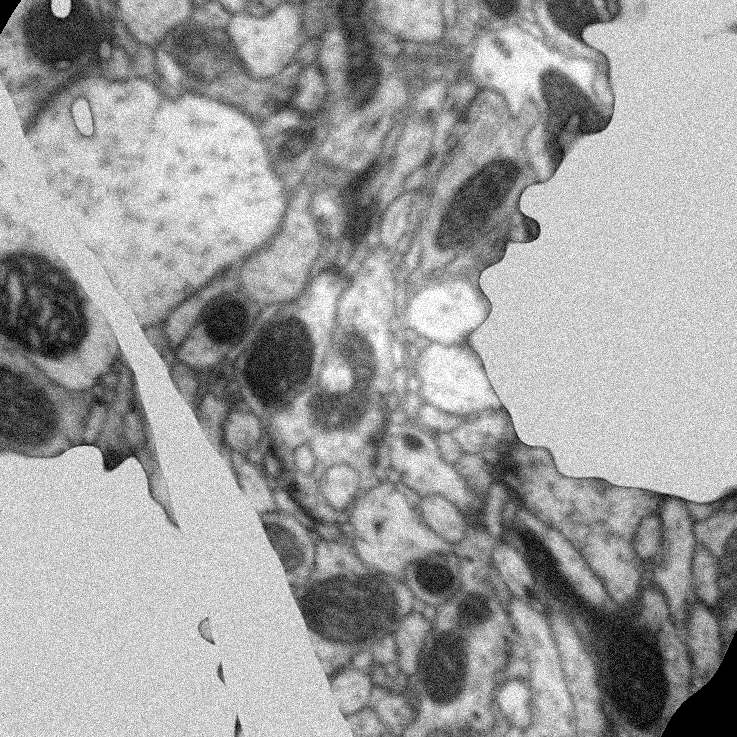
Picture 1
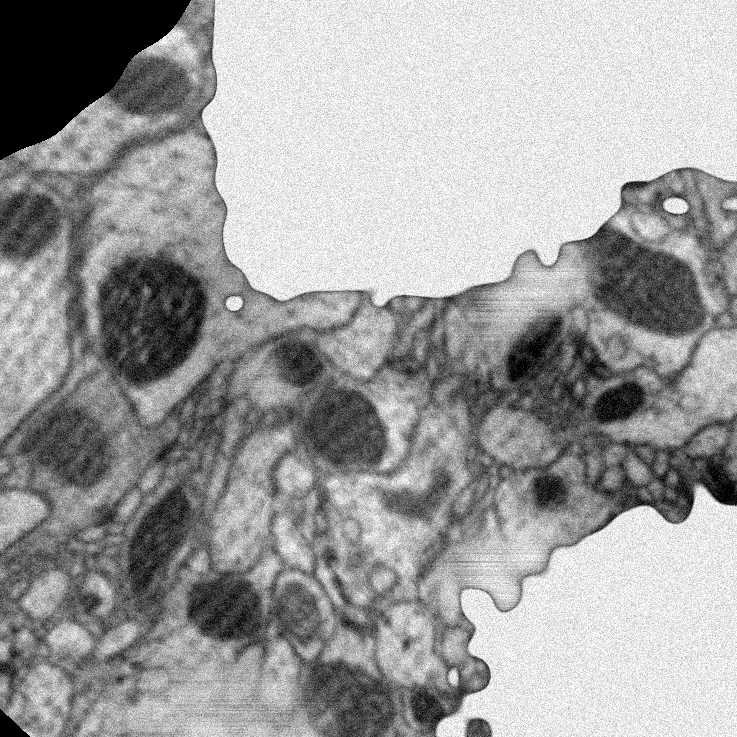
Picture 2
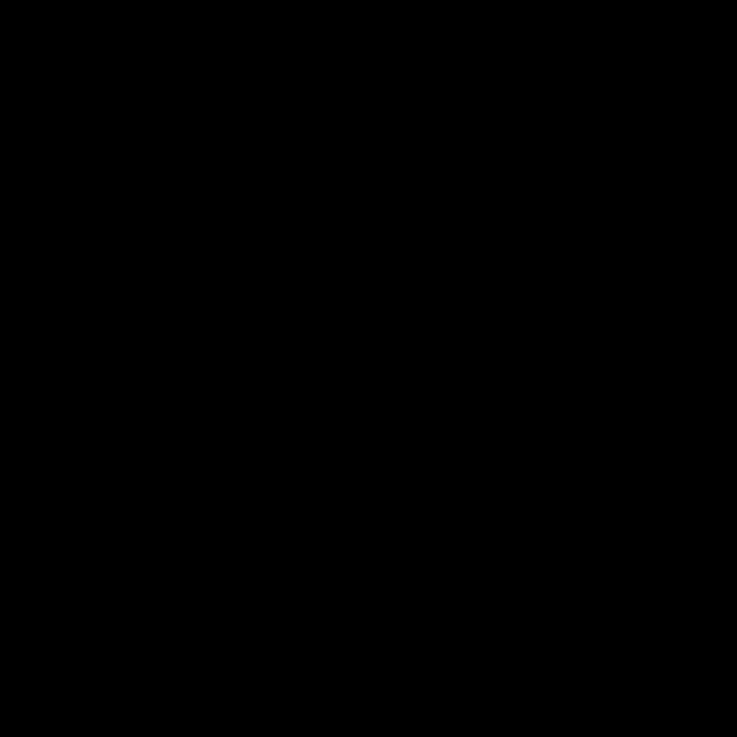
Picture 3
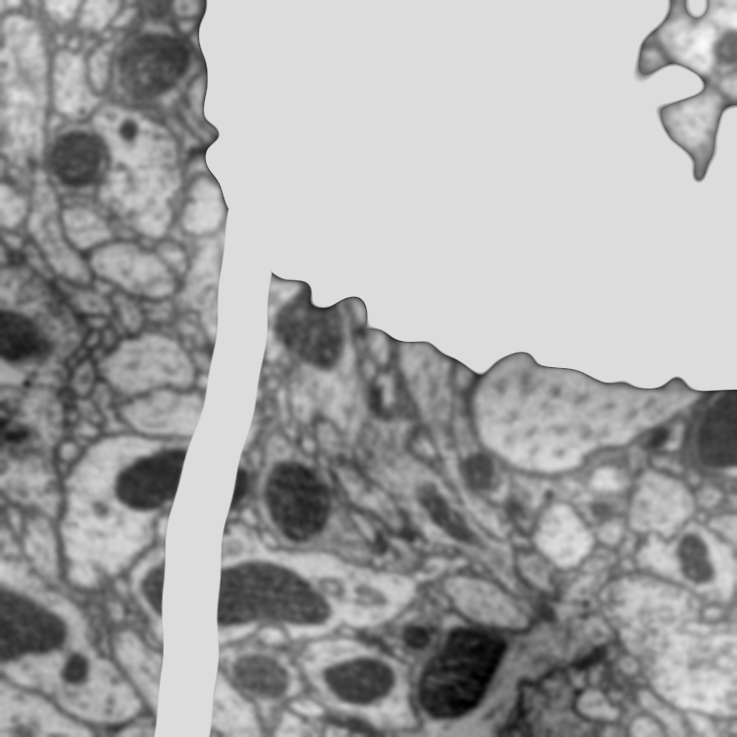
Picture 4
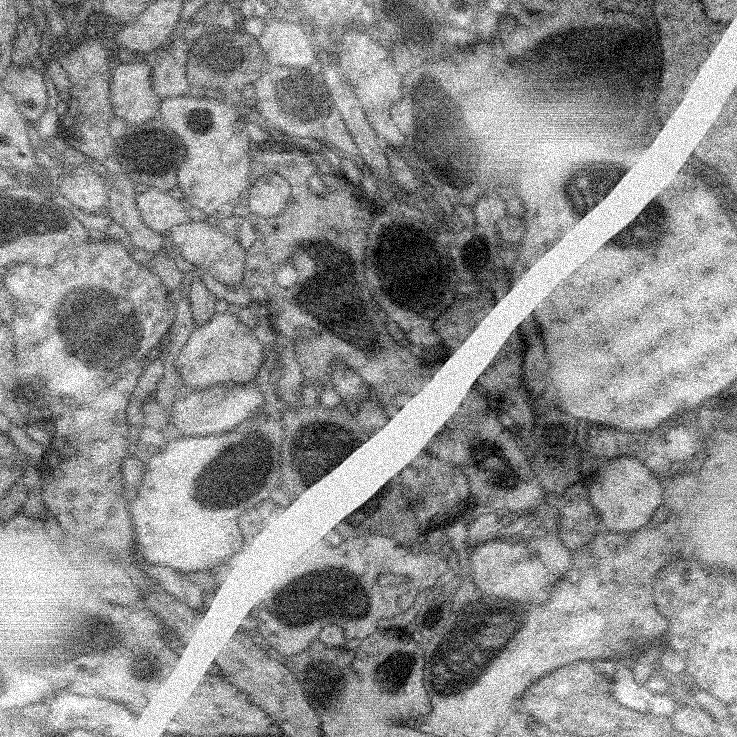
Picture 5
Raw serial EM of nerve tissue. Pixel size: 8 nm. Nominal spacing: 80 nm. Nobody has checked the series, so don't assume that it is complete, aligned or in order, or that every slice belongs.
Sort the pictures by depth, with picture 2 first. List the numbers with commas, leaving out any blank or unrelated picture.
2, 1, 4, 5

